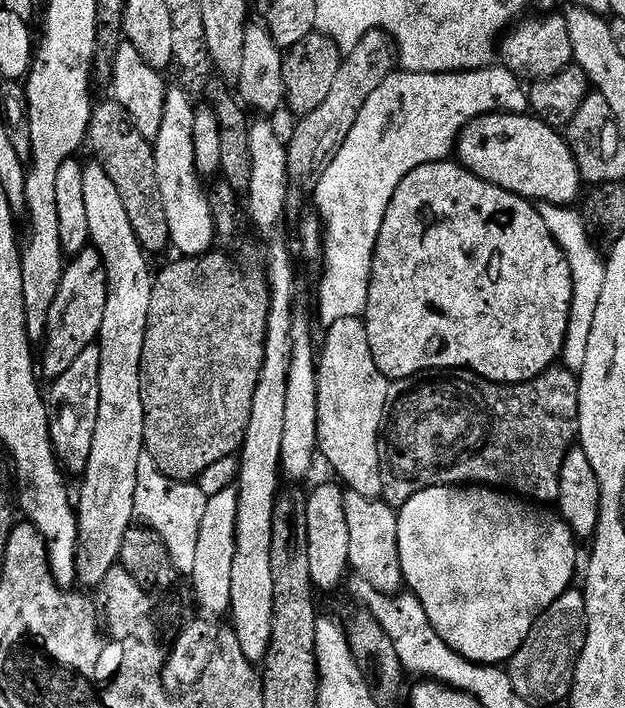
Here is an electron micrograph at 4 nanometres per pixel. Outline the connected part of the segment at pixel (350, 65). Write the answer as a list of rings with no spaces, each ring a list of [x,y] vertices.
[[[382,28],[369,30],[362,42],[358,42],[358,46],[354,46],[354,50],[343,57],[338,78],[334,78],[334,87],[330,89],[330,94],[326,94],[318,110],[299,117],[300,125],[293,130],[292,140],[287,141],[293,177],[310,175],[316,164],[327,165],[339,150],[340,143],[350,134],[350,130],[354,130],[354,122],[358,122],[358,114],[362,106],[366,106],[366,98],[370,98],[370,94],[374,94],[378,86],[382,86],[382,82],[392,75],[397,64],[396,42]]]

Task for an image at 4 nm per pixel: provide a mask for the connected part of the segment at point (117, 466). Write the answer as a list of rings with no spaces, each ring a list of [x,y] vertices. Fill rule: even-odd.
[[[103,163],[83,165],[84,178],[82,186],[86,198],[86,218],[91,243],[97,249],[106,251],[108,266],[108,301],[104,315],[105,329],[102,333],[102,366],[100,367],[100,406],[98,422],[92,439],[90,462],[82,477],[84,485],[80,488],[80,500],[75,501],[76,524],[80,527],[76,543],[76,567],[79,575],[88,580],[103,582],[107,572],[117,567],[120,552],[123,549],[123,538],[136,520],[136,487],[138,486],[138,458],[146,451],[144,439],[144,413],[146,411],[146,392],[142,387],[142,365],[144,362],[144,335],[148,329],[148,315],[152,305],[153,269],[148,269],[149,257],[134,234],[134,226],[130,222],[130,214],[126,214],[126,206],[122,202],[122,194],[118,194],[118,186],[114,186],[114,178],[110,178]]]

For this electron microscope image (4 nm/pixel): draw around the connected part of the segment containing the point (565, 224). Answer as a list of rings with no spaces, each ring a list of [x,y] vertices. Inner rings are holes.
[[[548,204],[541,209],[541,216],[570,266],[572,278],[571,318],[567,326],[567,336],[564,339],[564,349],[570,352],[576,344],[576,360],[581,365],[586,362],[586,352],[589,350],[589,338],[597,314],[598,299],[602,294],[602,286],[605,285],[605,267],[602,262],[598,263],[598,256],[590,244],[583,220],[572,210],[574,209]]]

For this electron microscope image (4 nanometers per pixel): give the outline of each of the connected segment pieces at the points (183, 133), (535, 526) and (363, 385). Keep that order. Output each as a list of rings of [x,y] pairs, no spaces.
[[[169,87],[164,101],[164,121],[160,123],[160,133],[154,138],[156,183],[160,185],[160,195],[164,201],[168,235],[176,232],[176,240],[171,247],[180,251],[177,253],[184,258],[205,255],[213,247],[212,239],[218,236],[208,193],[205,185],[200,185],[200,176],[196,173],[196,140],[192,137],[195,132],[196,112],[187,94]]]
[[[444,484],[441,488],[424,488],[416,492],[404,505],[399,505],[396,521],[398,522],[398,550],[400,551],[400,570],[404,573],[407,587],[419,597],[424,604],[429,622],[436,628],[438,635],[448,643],[449,647],[459,652],[470,661],[478,664],[495,665],[497,662],[508,662],[515,657],[522,642],[530,634],[534,622],[550,607],[558,597],[573,587],[572,579],[576,576],[576,540],[571,528],[563,519],[556,518],[552,524],[552,516],[544,508],[531,508],[523,504],[515,495],[507,491],[495,492],[492,488],[479,488],[472,484],[469,488],[451,488]]]
[[[359,315],[333,320],[330,327],[324,353],[321,351],[318,356],[316,374],[318,448],[349,489],[352,487],[364,496],[360,498],[376,498],[384,488],[384,476],[380,473],[382,440],[376,437],[380,420],[376,416],[383,417],[389,407],[390,380],[376,365],[368,325]]]

